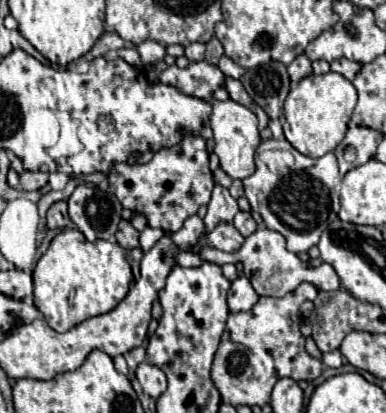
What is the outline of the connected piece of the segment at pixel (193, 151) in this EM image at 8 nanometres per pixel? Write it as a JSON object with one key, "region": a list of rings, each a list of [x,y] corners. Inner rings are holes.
{"region":[[[189,134],[183,136],[179,144],[155,152],[153,160],[143,166],[113,164],[107,178],[115,188],[115,196],[123,204],[123,208],[143,214],[151,228],[161,228],[165,232],[177,232],[189,216],[197,214],[201,206],[209,204],[209,196],[215,188],[205,140]]]}

